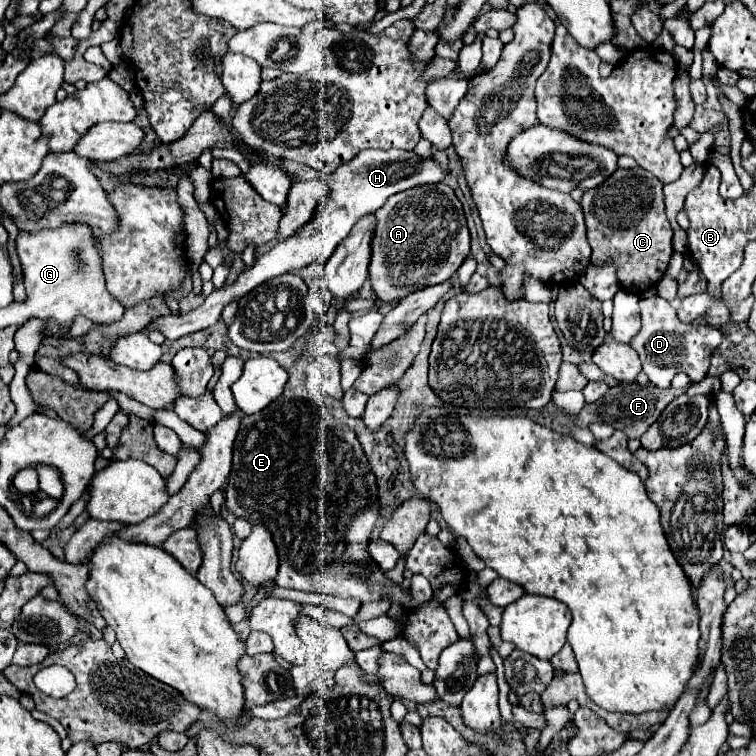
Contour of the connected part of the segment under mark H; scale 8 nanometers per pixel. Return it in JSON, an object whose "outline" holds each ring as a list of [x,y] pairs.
{"outline":[[[363,149],[349,163],[339,165],[333,173],[325,175],[325,183],[331,189],[329,197],[323,203],[319,203],[315,215],[293,237],[289,237],[289,241],[281,241],[269,253],[257,257],[255,265],[249,271],[243,271],[233,285],[215,289],[201,307],[189,313],[155,317],[147,325],[147,331],[161,331],[167,339],[179,339],[183,335],[215,325],[219,321],[219,313],[229,301],[243,297],[245,293],[253,291],[257,285],[269,281],[271,277],[297,271],[315,261],[325,265],[325,261],[329,261],[329,257],[333,255],[333,249],[349,235],[353,221],[357,221],[357,217],[363,217],[365,213],[375,213],[391,195],[417,187],[417,185],[439,183],[439,181],[443,181],[443,171],[437,161],[421,159],[413,151],[403,151],[403,149],[389,149],[389,151]]]}

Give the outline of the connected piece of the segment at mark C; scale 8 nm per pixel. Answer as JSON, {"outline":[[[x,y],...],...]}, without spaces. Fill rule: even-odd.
{"outline":[[[641,167],[617,169],[599,187],[583,193],[587,239],[593,249],[591,263],[613,263],[617,279],[625,291],[647,291],[665,275],[673,247],[673,229],[665,217],[663,183]]]}

